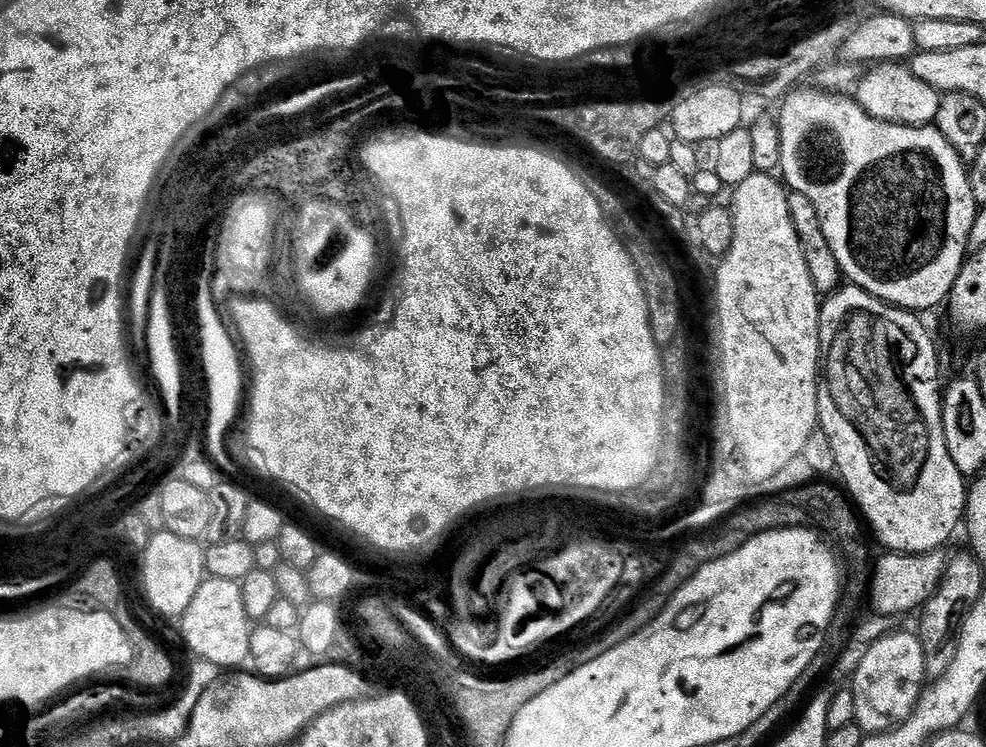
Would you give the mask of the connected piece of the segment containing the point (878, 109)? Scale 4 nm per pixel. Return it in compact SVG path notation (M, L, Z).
M900 62L877 64L859 77L854 88L854 99L874 118L887 124L915 124L928 126L935 121L938 114L941 93L926 86L922 78L912 73L911 67Z

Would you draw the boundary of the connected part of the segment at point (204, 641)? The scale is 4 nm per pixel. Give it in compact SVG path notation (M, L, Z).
M205 578L178 625L193 657L216 663L221 670L236 670L249 663L254 628L237 581Z

